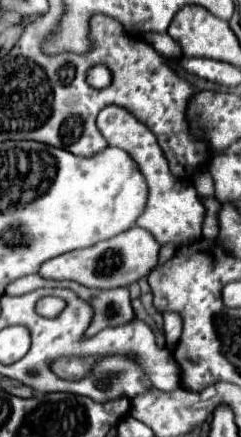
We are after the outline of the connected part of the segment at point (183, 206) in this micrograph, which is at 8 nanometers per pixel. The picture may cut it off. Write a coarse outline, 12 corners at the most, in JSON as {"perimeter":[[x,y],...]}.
{"perimeter":[[119,105],[97,127],[137,161],[149,201],[137,225],[161,245],[201,237],[205,207],[171,175],[157,139]]}

